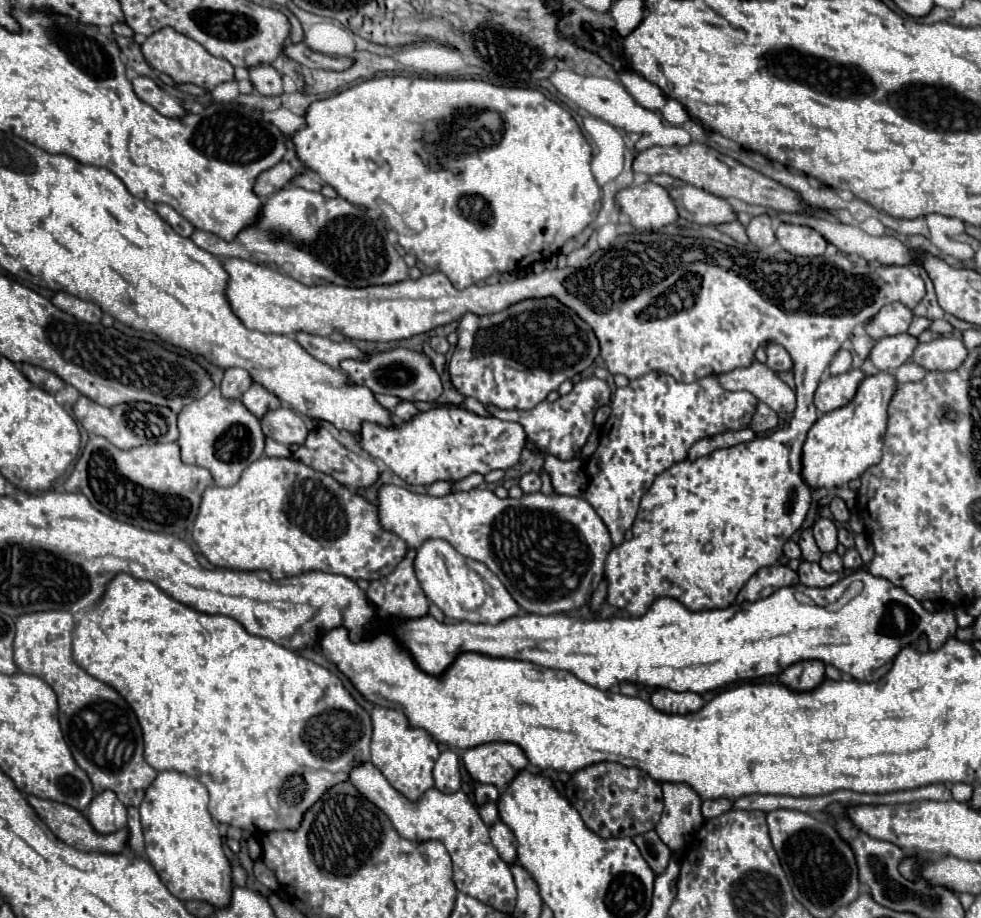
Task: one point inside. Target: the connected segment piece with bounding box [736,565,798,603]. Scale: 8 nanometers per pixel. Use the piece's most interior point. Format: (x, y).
(764, 582)

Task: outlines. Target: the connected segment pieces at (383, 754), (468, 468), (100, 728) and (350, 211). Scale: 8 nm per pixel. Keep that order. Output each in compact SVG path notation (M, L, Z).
M386 707L372 709L372 763L382 771L394 789L410 801L418 801L432 785L432 767L440 755L436 741L424 729L412 729L404 713Z
M434 407L430 411L418 413L412 421L394 427L382 427L376 423L364 423L358 439L360 447L372 457L382 459L396 475L400 475L410 485L432 485L434 481L460 481L470 473L490 473L492 469L510 469L518 463L520 453L526 443L524 429L518 423L500 421L494 417L480 417L462 407Z
M40 611L40 613L26 613L16 619L16 637L14 637L14 663L22 673L36 675L44 679L58 697L60 707L60 727L64 733L64 741L68 743L74 761L88 773L94 793L102 793L106 789L114 791L118 799L126 807L138 807L144 799L146 789L158 775L142 757L142 731L136 721L134 711L130 705L106 683L98 681L96 677L88 675L84 669L76 665L72 659L72 629L74 617L68 611Z
M286 185L282 191L270 195L260 209L258 221L242 229L234 241L224 241L208 231L194 231L192 241L216 257L238 257L258 265L266 265L304 285L334 283L342 287L370 287L400 283L402 279L408 279L408 267L398 255L396 247L388 241L388 229L382 219L372 219L364 207L352 205L340 197L328 199L322 193L306 191L296 185Z

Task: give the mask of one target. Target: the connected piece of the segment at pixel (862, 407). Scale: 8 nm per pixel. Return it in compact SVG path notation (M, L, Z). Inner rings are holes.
M890 373L868 375L856 397L826 415L822 415L806 435L802 447L802 479L810 489L832 489L858 479L882 457L882 439L888 421L888 403L896 393L896 379Z

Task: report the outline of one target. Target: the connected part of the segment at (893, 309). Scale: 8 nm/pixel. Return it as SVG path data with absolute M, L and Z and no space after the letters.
M890 303L884 305L866 325L866 333L872 339L882 339L882 337L890 337L890 335L900 335L906 333L910 321L912 321L912 311L902 305L902 303Z

